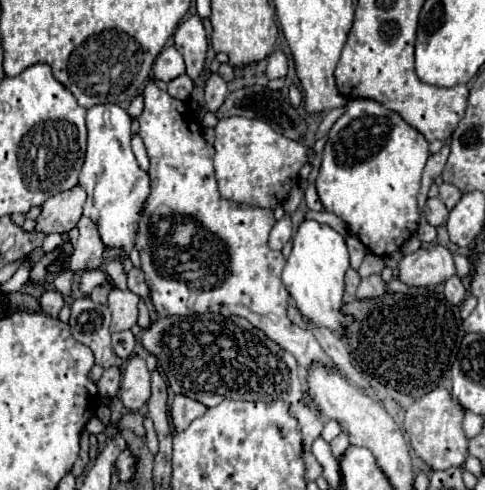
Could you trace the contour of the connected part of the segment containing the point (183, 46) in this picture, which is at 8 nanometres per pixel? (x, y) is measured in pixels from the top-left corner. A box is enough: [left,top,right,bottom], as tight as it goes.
[176,16,208,82]

